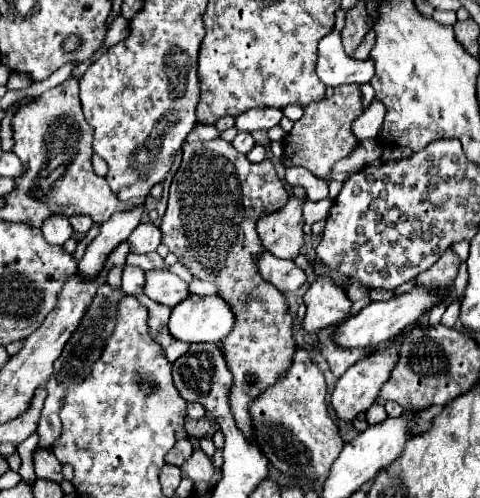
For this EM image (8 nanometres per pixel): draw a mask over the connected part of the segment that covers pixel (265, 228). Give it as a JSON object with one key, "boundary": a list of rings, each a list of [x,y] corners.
{"boundary":[[[292,195],[280,211],[260,219],[258,235],[274,257],[296,259],[300,255],[300,249],[304,245],[302,205],[304,201]]]}

